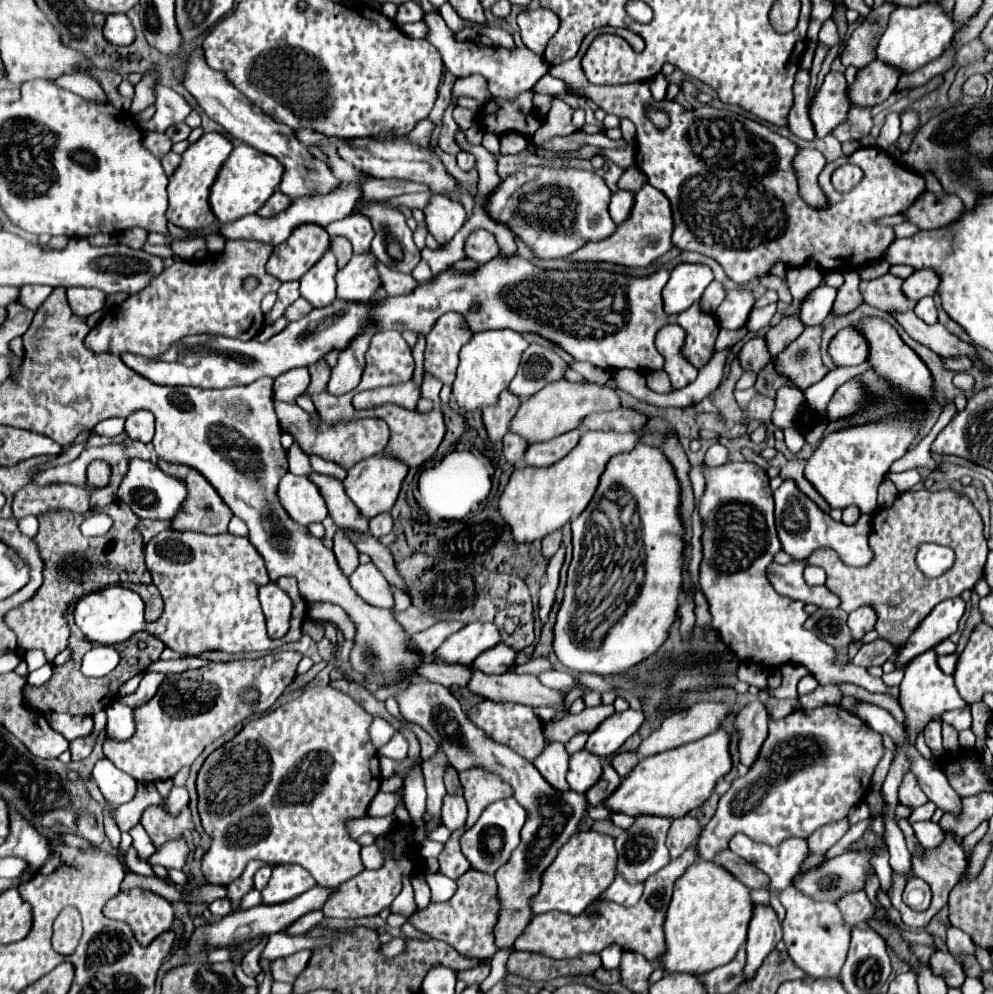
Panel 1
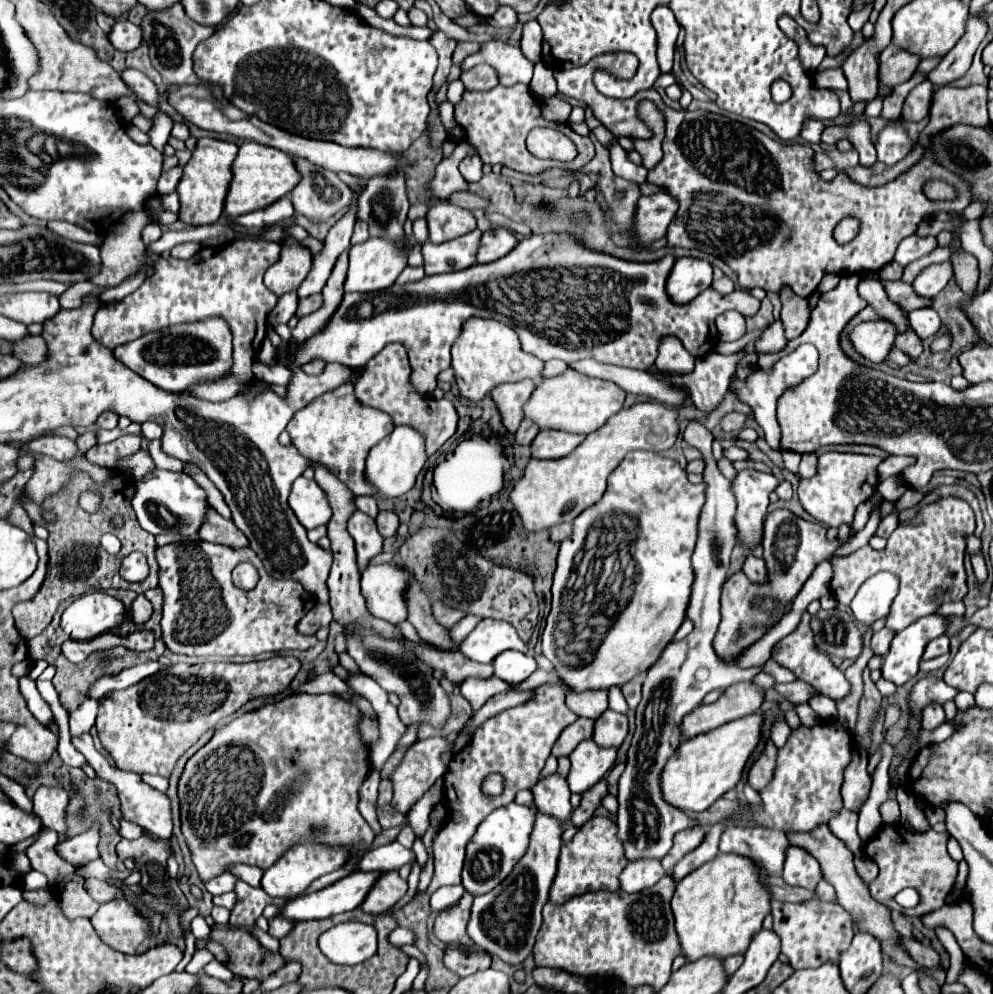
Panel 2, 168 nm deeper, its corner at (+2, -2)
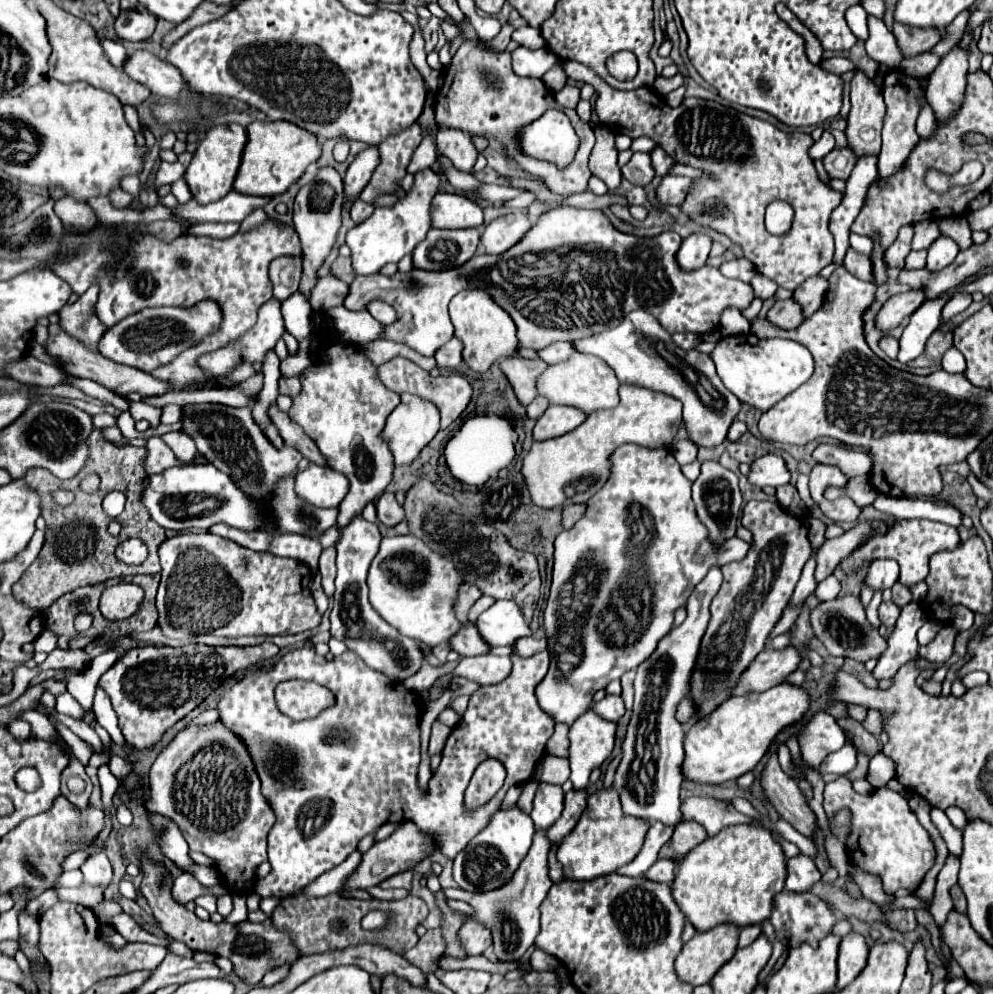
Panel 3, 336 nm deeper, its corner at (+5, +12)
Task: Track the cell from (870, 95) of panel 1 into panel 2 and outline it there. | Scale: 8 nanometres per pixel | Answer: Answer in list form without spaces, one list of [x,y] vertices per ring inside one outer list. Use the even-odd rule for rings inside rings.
[[[891,43],[881,53],[879,81],[883,81],[887,87],[895,87],[899,83],[905,83],[917,71],[919,61],[921,61],[919,55],[913,55],[909,51],[901,51],[901,47]]]

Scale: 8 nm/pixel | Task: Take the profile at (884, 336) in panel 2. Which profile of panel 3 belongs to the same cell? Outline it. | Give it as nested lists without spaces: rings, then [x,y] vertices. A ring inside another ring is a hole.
[[[906,291],[900,295],[892,295],[882,309],[876,313],[876,327],[884,333],[892,331],[894,327],[898,327],[902,323],[904,317],[908,317],[910,313],[914,313],[914,309],[918,309],[918,305],[924,301],[924,293],[920,291]]]

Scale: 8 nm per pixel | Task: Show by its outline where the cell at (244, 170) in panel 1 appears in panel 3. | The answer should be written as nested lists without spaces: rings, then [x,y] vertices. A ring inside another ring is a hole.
[[[254,121],[246,127],[248,141],[242,153],[242,163],[234,181],[234,189],[244,195],[276,197],[300,179],[310,163],[320,157],[320,145],[312,133],[286,125],[286,121]]]

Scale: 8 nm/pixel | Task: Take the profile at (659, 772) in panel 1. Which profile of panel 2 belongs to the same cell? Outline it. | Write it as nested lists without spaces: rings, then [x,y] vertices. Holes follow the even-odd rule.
[[[759,713],[725,723],[709,733],[691,737],[681,743],[677,753],[667,761],[661,773],[661,789],[665,801],[683,811],[705,811],[741,781],[745,765],[761,739],[765,717]]]

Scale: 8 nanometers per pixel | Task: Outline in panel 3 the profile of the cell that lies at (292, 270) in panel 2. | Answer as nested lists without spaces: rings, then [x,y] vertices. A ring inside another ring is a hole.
[[[276,257],[270,263],[270,281],[274,287],[274,297],[284,301],[294,293],[300,285],[300,275],[302,275],[302,257]]]

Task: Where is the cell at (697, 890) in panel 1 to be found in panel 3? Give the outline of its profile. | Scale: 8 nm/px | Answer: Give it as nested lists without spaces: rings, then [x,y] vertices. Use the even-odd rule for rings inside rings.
[[[734,825],[718,833],[718,837],[708,837],[706,841],[702,841],[690,853],[684,855],[684,861],[680,861],[676,879],[672,883],[672,895],[680,911],[700,933],[710,931],[722,923],[748,927],[762,923],[764,919],[770,917],[772,899],[776,893],[784,889],[784,879],[786,879],[786,857],[782,853],[782,847],[772,839],[772,833],[764,827]]]

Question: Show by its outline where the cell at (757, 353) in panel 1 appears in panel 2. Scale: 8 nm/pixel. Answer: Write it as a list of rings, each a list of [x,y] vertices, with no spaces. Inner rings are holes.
[[[773,321],[765,331],[763,335],[759,337],[755,349],[757,353],[761,351],[767,351],[767,353],[775,353],[779,349],[783,349],[787,345],[787,339],[785,339],[785,327],[781,321]]]

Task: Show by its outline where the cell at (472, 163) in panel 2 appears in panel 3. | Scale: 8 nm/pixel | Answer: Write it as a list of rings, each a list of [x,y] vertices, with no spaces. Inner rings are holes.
[[[440,129],[438,131],[438,149],[454,163],[460,171],[472,171],[478,151],[472,143],[472,137],[456,131],[456,129]]]

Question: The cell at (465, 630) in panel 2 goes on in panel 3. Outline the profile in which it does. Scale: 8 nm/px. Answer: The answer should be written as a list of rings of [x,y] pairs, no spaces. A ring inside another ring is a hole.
[[[480,597],[480,599],[474,603],[474,607],[470,609],[470,613],[468,613],[468,621],[470,621],[470,623],[474,623],[474,621],[478,619],[478,615],[480,615],[482,611],[486,611],[492,603],[494,603],[494,599],[492,599],[492,597]]]

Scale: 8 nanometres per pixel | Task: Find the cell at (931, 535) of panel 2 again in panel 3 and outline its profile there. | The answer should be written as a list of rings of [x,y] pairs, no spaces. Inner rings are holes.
[[[904,519],[904,521],[896,521],[884,535],[874,535],[864,545],[860,545],[856,551],[852,551],[848,557],[840,561],[840,567],[846,575],[850,575],[862,571],[862,567],[872,563],[874,559],[894,559],[900,563],[900,583],[910,589],[912,585],[926,579],[928,561],[934,553],[956,549],[958,543],[960,543],[958,531],[950,525],[926,521],[926,519]]]

